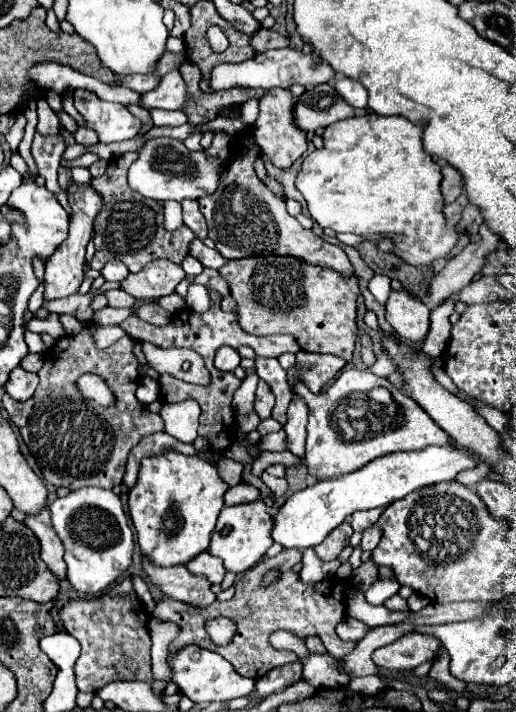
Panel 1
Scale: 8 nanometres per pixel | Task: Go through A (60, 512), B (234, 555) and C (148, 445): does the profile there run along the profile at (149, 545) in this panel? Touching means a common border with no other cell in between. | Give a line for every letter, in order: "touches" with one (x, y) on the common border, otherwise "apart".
A: touches (132, 526)
B: touches (214, 527)
C: touches (156, 456)

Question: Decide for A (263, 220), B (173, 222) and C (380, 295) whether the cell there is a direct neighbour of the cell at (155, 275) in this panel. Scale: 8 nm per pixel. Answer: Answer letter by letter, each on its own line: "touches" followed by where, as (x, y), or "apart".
A: apart
B: apart
C: apart

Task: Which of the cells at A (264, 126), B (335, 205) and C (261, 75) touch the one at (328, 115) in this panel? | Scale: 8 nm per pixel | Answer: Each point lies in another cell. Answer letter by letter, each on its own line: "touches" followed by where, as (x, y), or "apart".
A: touches (292, 119)
B: touches (339, 120)
C: touches (316, 84)

